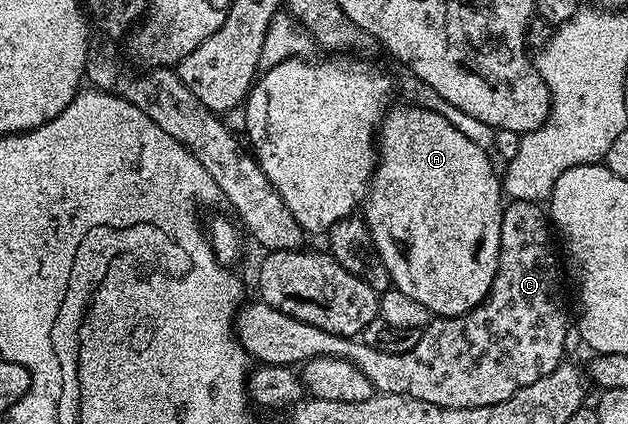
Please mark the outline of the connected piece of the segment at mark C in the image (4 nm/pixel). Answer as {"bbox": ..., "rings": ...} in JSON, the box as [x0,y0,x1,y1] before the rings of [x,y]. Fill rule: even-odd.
{"bbox":[232,201,566,408],"rings":[[[509,201],[502,212],[496,278],[485,300],[459,316],[431,319],[421,329],[420,342],[404,354],[384,354],[384,350],[372,350],[372,346],[362,343],[361,339],[328,334],[316,326],[308,326],[308,322],[280,314],[280,310],[261,302],[239,307],[232,324],[234,335],[246,355],[262,364],[301,366],[317,356],[335,356],[356,365],[364,378],[372,382],[378,394],[400,394],[445,408],[479,408],[499,404],[524,390],[524,386],[532,386],[532,382],[540,377],[552,374],[552,370],[556,370],[565,357],[562,355],[566,352],[566,300],[562,297],[562,280],[558,277],[558,260],[550,245],[549,231],[547,215],[539,203]]]}

